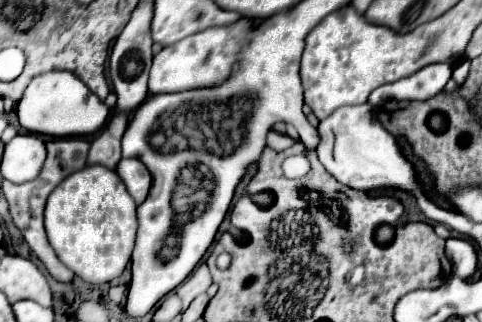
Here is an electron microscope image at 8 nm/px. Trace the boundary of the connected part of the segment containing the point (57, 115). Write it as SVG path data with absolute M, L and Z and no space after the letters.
M55 69L33 77L21 101L17 103L17 117L19 123L29 131L51 135L51 137L73 137L73 135L97 133L105 125L109 117L109 109L95 93L87 89L87 85L75 73Z

